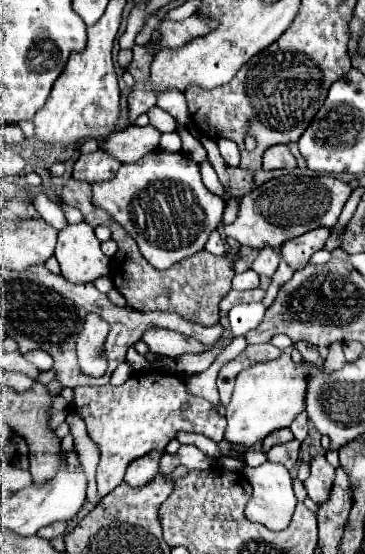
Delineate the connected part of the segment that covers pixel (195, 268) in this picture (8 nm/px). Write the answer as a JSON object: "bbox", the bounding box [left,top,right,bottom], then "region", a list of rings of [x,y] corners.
{"bbox":[62,180,240,326],"region":[[[68,180],[62,194],[62,202],[68,206],[78,208],[88,224],[106,224],[112,232],[112,240],[118,244],[118,252],[112,256],[110,262],[110,280],[114,282],[116,290],[122,292],[126,304],[136,310],[148,311],[175,311],[187,320],[198,322],[202,326],[218,324],[218,302],[228,294],[232,276],[234,276],[234,262],[240,254],[222,254],[214,256],[206,250],[200,250],[196,256],[188,256],[188,260],[180,260],[180,264],[168,270],[156,270],[138,250],[136,240],[102,208],[92,204],[92,188],[90,184]]]}

